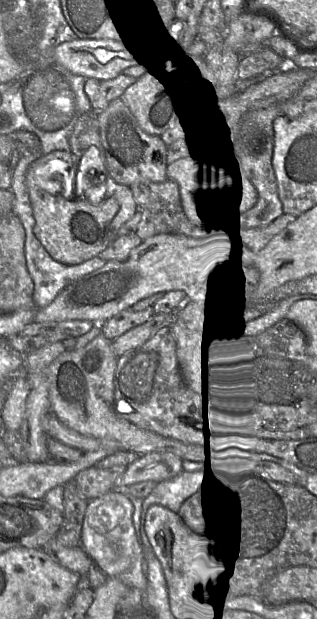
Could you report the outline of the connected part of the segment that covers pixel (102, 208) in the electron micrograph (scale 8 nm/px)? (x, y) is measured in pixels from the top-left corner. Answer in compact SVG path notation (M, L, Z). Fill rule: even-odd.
M56 150L35 160L26 174L26 186L35 218L34 235L55 261L65 265L80 264L107 248L115 239L110 222L119 210L114 197L101 202L91 202L84 195L76 195L76 200L66 198L66 186L74 185L73 165L74 156L70 150Z

